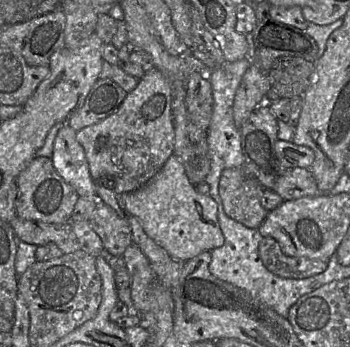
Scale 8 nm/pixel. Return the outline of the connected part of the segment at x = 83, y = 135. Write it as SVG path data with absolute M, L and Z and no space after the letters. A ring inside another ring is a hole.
M154 67L145 71L118 109L105 119L76 132L84 149L91 178L117 194L144 186L174 155L171 89L167 78Z

